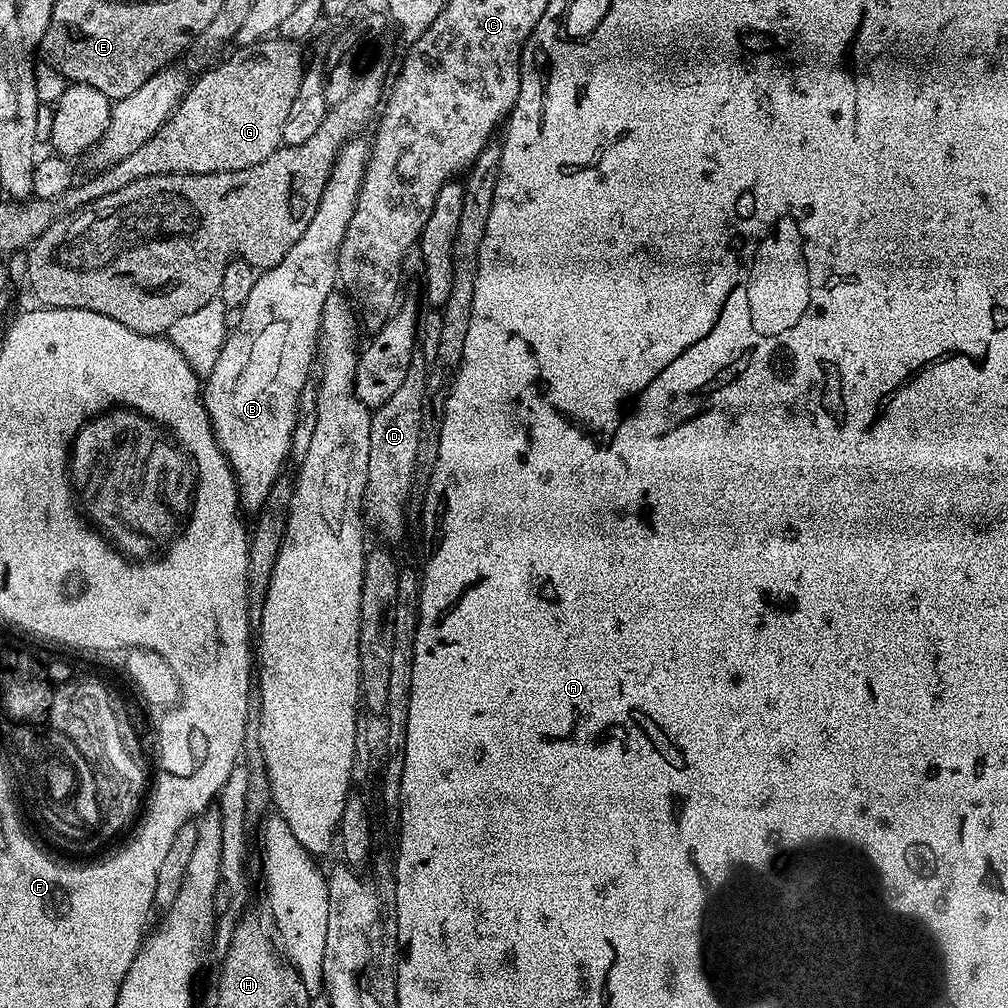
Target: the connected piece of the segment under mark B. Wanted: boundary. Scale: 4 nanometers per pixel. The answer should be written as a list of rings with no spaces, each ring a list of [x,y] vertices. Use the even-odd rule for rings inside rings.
[[[360,139],[344,141],[326,182],[322,202],[318,202],[318,210],[314,210],[314,218],[310,218],[310,226],[306,226],[306,234],[302,234],[302,238],[290,246],[282,262],[273,268],[263,269],[257,275],[254,290],[250,290],[250,298],[246,298],[244,307],[239,309],[240,321],[237,324],[235,321],[228,337],[224,339],[222,350],[202,388],[202,399],[208,411],[208,420],[212,423],[212,433],[230,462],[232,473],[236,475],[236,485],[240,487],[240,503],[247,511],[249,508],[252,514],[260,511],[262,502],[266,502],[266,494],[270,494],[270,486],[274,486],[276,479],[285,471],[284,463],[288,464],[290,460],[295,408],[304,383],[310,379],[311,372],[308,371],[314,368],[322,306],[326,306],[326,298],[338,284],[338,250],[346,238],[350,218],[354,218],[356,195],[364,177],[364,168],[368,164],[370,144],[367,139]]]

